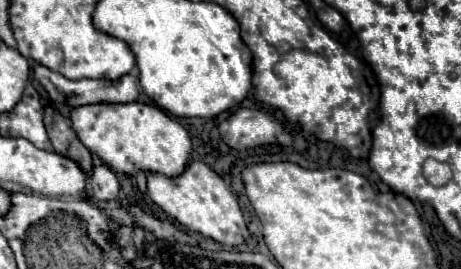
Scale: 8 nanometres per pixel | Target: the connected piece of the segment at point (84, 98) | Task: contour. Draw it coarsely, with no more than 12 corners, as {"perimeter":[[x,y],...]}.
{"perimeter":[[38,62],[34,80],[54,104],[128,104],[138,98],[130,74],[68,80]]}

